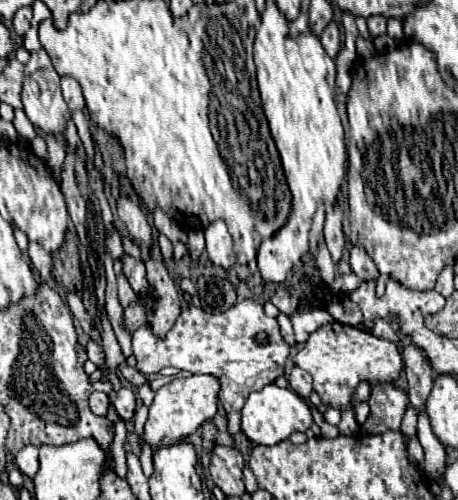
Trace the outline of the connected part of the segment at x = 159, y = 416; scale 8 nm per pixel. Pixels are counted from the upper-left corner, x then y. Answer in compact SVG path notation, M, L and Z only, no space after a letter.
M191 375L187 379L173 379L171 383L163 385L149 407L149 417L143 429L143 443L159 449L161 445L175 445L183 437L195 433L201 423L213 419L217 413L217 393L219 381L213 375Z

